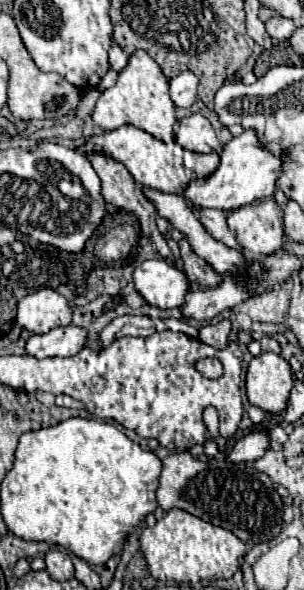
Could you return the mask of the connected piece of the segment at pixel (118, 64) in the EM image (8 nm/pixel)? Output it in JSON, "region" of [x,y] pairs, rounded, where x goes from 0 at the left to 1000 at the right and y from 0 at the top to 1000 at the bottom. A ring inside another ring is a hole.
{"region":[[[368,75],[368,81],[362,81],[362,112],[382,122],[395,122],[395,119],[408,119],[414,108],[421,108],[421,92],[388,75]]]}

